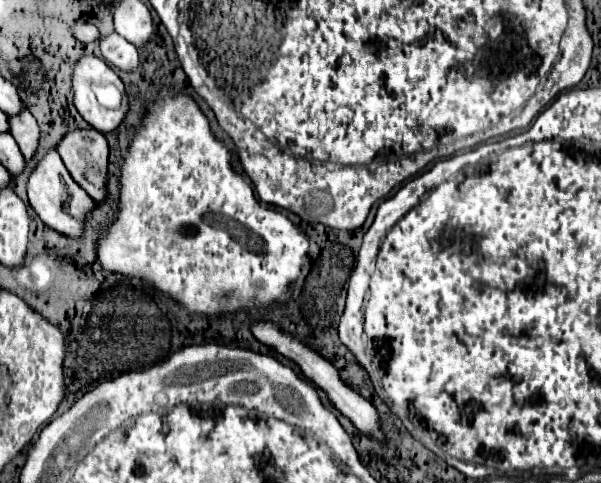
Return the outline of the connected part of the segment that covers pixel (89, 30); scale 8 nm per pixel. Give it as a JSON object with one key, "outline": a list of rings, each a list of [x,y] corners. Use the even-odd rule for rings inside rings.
{"outline":[[[76,22],[76,24],[72,26],[72,34],[74,34],[80,42],[84,42],[84,44],[94,42],[94,40],[98,40],[98,36],[100,36],[98,28],[96,28],[94,24],[90,24],[90,22]]]}

